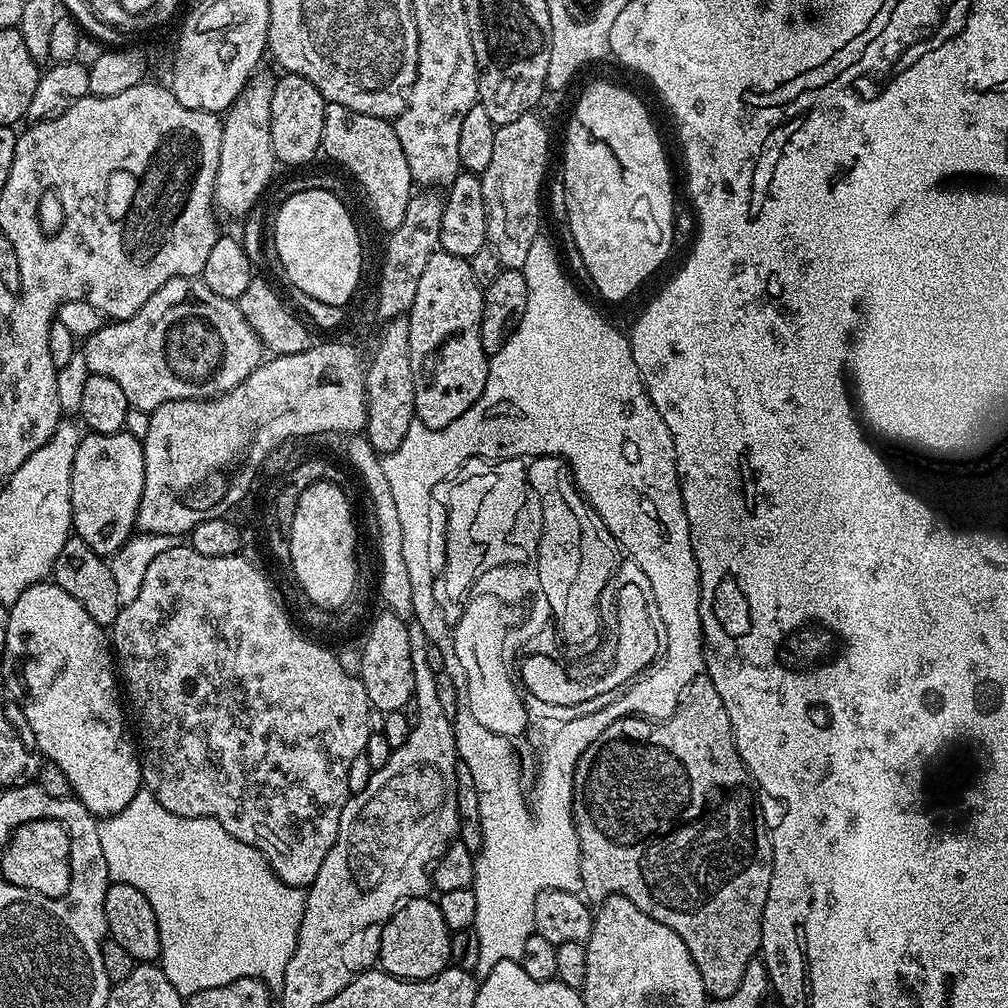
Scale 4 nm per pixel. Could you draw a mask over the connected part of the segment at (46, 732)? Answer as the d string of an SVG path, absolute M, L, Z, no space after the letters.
M41 582L26 589L9 607L6 650L2 653L2 660L4 684L9 694L16 699L36 739L35 747L39 755L47 763L56 764L58 770L66 774L72 787L72 796L97 818L113 816L118 814L118 810L126 810L126 806L130 806L130 802L134 802L134 798L142 791L141 762L137 745L133 737L132 740L128 737L128 728L124 725L122 692L118 687L114 652L105 629L95 624L90 614L86 614L86 610L82 610L82 606L78 606L78 602L74 602L66 590L54 582Z

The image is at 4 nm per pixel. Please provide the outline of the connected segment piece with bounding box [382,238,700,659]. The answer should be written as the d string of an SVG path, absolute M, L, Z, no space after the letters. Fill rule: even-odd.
M538 238L534 242L534 246L530 246L530 254L526 254L526 262L523 266L523 274L526 278L526 286L528 287L528 297L526 298L526 314L522 314L522 322L518 322L518 326L514 330L514 334L510 334L510 338L506 342L506 346L502 346L502 350L491 353L488 361L488 373L486 374L486 386L482 386L482 394L478 398L478 402L474 402L474 406L470 406L470 410L466 410L466 414L462 414L462 418L454 418L454 422L450 422L450 426L445 428L426 428L419 422L414 422L410 426L410 430L406 430L406 438L402 438L402 446L398 446L398 450L387 453L383 457L383 465L385 468L386 479L390 484L390 491L393 495L394 507L398 510L399 521L402 526L402 553L405 554L406 567L410 574L410 583L413 587L413 606L414 620L421 624L422 630L428 635L429 641L433 645L436 644L444 657L451 659L452 652L452 635L446 630L448 623L446 618L442 618L442 610L433 603L432 599L432 573L440 568L440 564L444 561L446 548L444 541L446 532L443 523L432 516L432 495L436 492L436 487L447 478L451 472L459 473L463 469L467 460L482 459L482 460L519 460L521 458L535 458L537 456L558 456L561 460L567 462L569 468L572 469L572 478L576 481L576 487L580 490L580 495L588 502L589 508L593 508L600 517L600 521L607 526L609 532L618 529L618 534L612 534L612 539L622 539L623 545L628 546L630 540L654 540L664 556L664 564L666 566L656 566L652 562L648 562L646 558L639 558L644 566L654 568L654 588L655 592L660 592L660 600L668 600L668 608L692 608L692 576L700 576L698 570L698 562L696 555L692 552L692 539L690 538L690 526L686 518L686 510L684 509L684 499L680 493L680 480L676 477L676 451L674 450L674 438L670 434L670 430L666 426L666 422L662 422L662 414L658 414L658 410L654 406L654 402L650 398L648 388L644 384L644 380L640 376L638 370L638 362L634 362L634 354L632 353L632 342L627 335L624 336L564 277L564 268L560 265L560 256L556 253L556 248L550 241L545 238ZM432 528L436 528L436 536L432 536Z

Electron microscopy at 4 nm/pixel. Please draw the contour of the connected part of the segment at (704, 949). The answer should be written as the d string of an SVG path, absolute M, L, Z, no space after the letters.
M707 674L698 675L688 683L673 716L655 722L637 715L623 716L606 726L606 730L602 730L602 734L598 734L598 738L594 738L594 742L584 748L572 775L572 817L576 827L574 839L580 844L580 882L583 895L592 902L599 902L609 894L625 896L630 898L630 902L634 902L634 906L638 906L638 910L650 914L650 918L662 922L662 926L670 926L670 930L674 930L674 934L678 934L678 938L686 942L686 950L690 950L690 958L694 966L698 966L698 974L702 974L702 986L709 997L718 1000L730 998L730 994L738 990L738 982L742 982L746 966L750 966L750 962L757 959L760 952L762 922L772 877L772 837L768 824L764 821L764 810L752 775L736 749L730 714L726 714L726 706L722 706L718 689Z

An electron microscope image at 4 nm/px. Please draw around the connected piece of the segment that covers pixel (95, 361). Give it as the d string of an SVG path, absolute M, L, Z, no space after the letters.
M175 276L164 283L130 319L104 324L85 337L82 351L89 373L114 378L126 394L129 405L147 414L166 401L213 399L222 388L251 374L264 356L260 339L241 316L235 301L215 294L203 279L183 276Z

